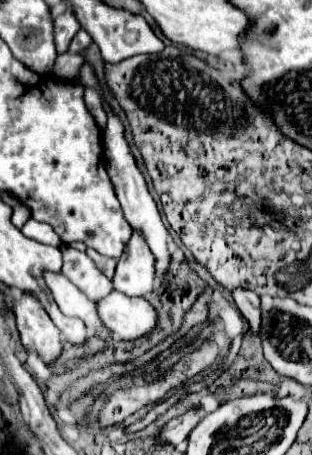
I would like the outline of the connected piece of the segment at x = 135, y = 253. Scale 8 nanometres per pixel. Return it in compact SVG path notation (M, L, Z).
M131 234L113 276L113 288L127 296L145 296L153 290L155 256L147 250L143 234Z

